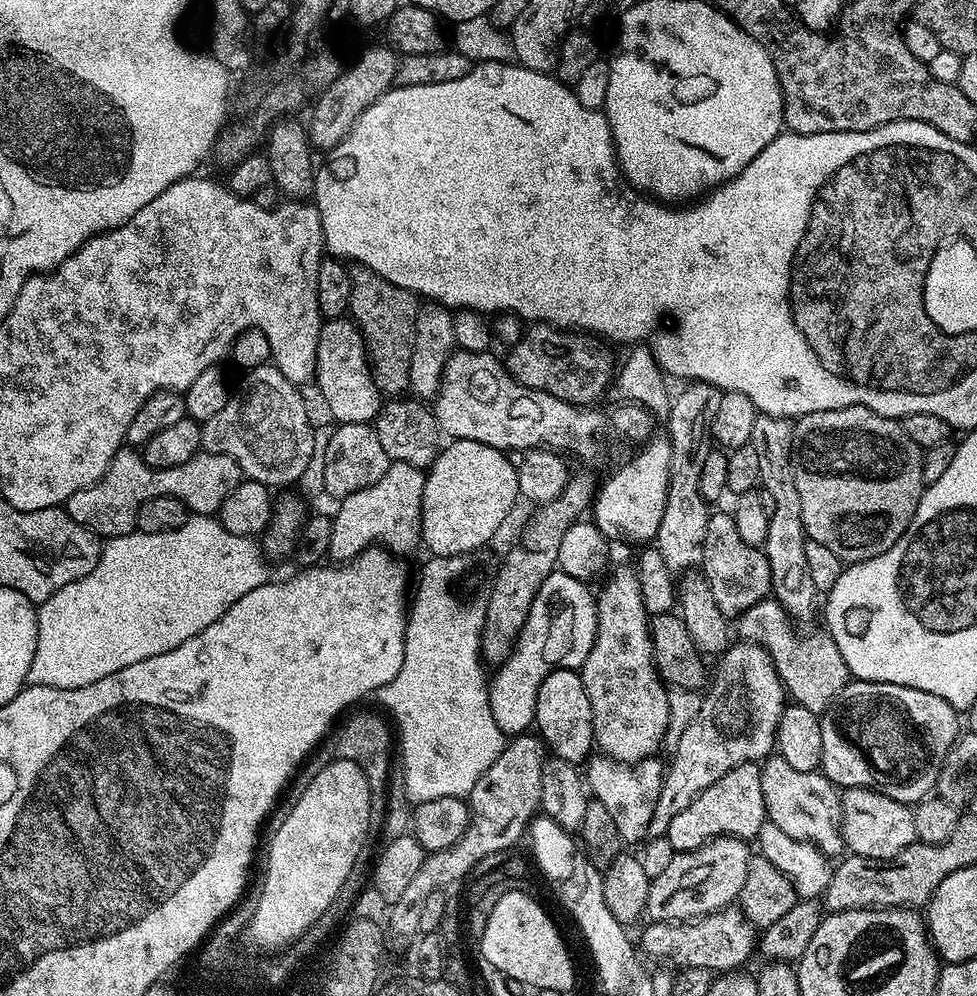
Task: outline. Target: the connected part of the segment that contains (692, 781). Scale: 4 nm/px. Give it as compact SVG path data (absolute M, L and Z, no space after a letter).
M736 642L719 657L718 664L720 669L714 672L703 693L701 712L682 733L681 741L671 755L672 764L670 760L667 765L662 790L658 794L658 806L654 806L654 818L650 818L649 837L667 837L674 814L686 810L686 806L690 806L690 802L694 802L694 798L706 790L706 786L714 786L714 782L718 782L722 774L734 770L734 766L763 761L776 747L776 731L786 707L786 693L768 651L760 644Z

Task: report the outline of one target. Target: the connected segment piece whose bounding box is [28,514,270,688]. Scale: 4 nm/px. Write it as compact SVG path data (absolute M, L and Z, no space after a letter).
M189 515L188 521L178 530L170 530L166 534L146 534L145 532L130 531L124 536L113 536L103 541L100 549L100 557L90 570L82 578L70 582L70 586L62 586L43 604L39 605L36 617L38 618L38 646L34 650L34 662L30 662L30 674L28 675L28 684L37 684L38 686L54 686L55 688L81 688L90 686L90 682L98 682L98 678L106 678L106 674L114 674L118 670L126 670L126 666L134 666L134 662L146 662L146 658L154 658L154 654L166 654L166 650L174 650L174 646L182 646L186 638L194 638L210 622L218 622L242 594L250 594L258 586L269 583L268 576L269 561L266 559L261 545L251 536L239 536L230 534L220 525L219 519L212 516Z

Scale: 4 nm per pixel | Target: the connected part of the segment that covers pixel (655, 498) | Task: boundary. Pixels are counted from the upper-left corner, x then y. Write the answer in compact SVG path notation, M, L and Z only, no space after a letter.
M656 434L637 452L640 453L629 464L622 465L605 484L603 481L599 485L592 501L590 516L609 541L629 540L632 544L644 546L655 541L666 507L671 442L667 435Z

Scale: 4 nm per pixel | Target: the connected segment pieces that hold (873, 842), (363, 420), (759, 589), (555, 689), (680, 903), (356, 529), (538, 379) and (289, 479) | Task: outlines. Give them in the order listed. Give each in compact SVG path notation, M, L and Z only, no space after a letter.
M846 788L840 796L842 831L847 851L866 858L894 858L906 846L917 843L913 809L872 788Z
M351 319L324 320L321 323L314 384L320 387L320 396L324 399L329 414L336 419L335 423L337 425L366 424L375 421L376 415L382 407L382 393L372 380L372 365L368 362L368 351L364 345L362 334Z
M728 510L713 511L708 517L702 571L714 594L714 602L718 602L718 610L722 610L722 614L729 618L739 618L759 600L769 599L772 591L768 557L759 547L742 542L738 526Z
M554 669L538 688L535 731L553 757L565 760L573 766L580 766L593 755L594 726L590 698L579 671Z
M718 836L709 840L701 848L692 852L675 853L667 869L658 877L650 880L648 886L648 907L646 916L652 922L691 922L700 919L701 916L709 916L723 908L735 905L740 898L742 886L746 886L746 870L750 859L749 845L736 836Z
M406 462L389 463L386 474L374 482L374 486L366 486L366 490L358 490L354 494L343 497L339 501L340 509L332 516L332 533L330 534L330 550L328 556L333 561L352 560L359 552L364 552L373 546L383 546L397 557L404 558L407 552L420 548L422 522L422 498L425 480L425 469L410 466Z
M536 322L525 327L517 344L507 349L506 367L523 388L545 392L567 404L592 406L614 380L614 364L612 368L612 356L607 350L591 335Z
M269 362L257 368L247 369L243 373L244 381L240 389L229 395L226 406L214 414L214 418L203 421L200 433L202 434L202 448L205 452L226 454L238 462L241 473L247 479L257 480L267 484L269 489L280 490L292 483L312 464L312 455L317 455L316 436L312 433L312 420L308 417L308 408L304 405L304 396L297 385L292 384L278 370L276 365Z

